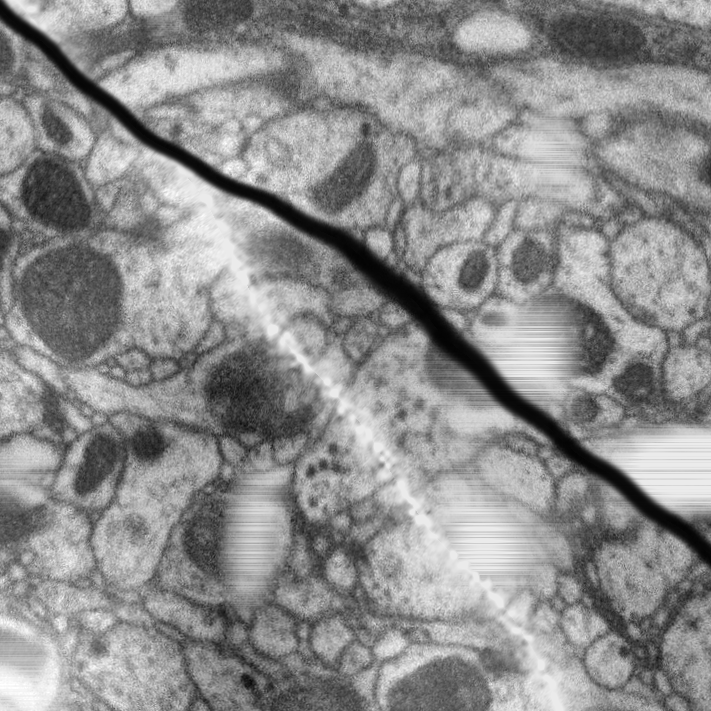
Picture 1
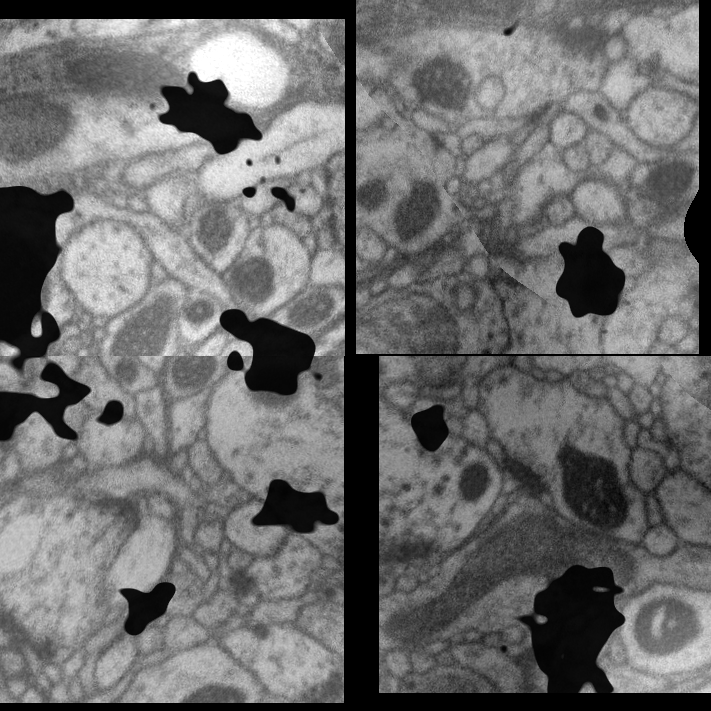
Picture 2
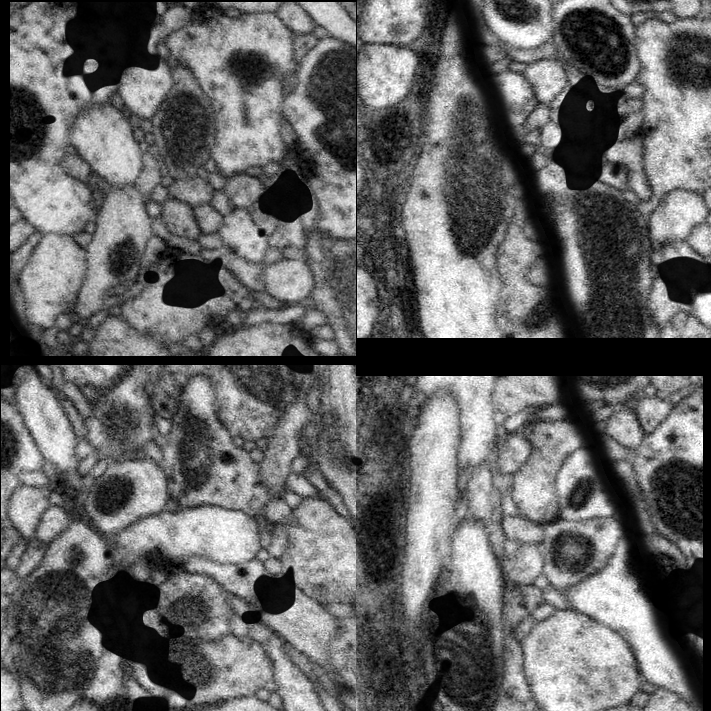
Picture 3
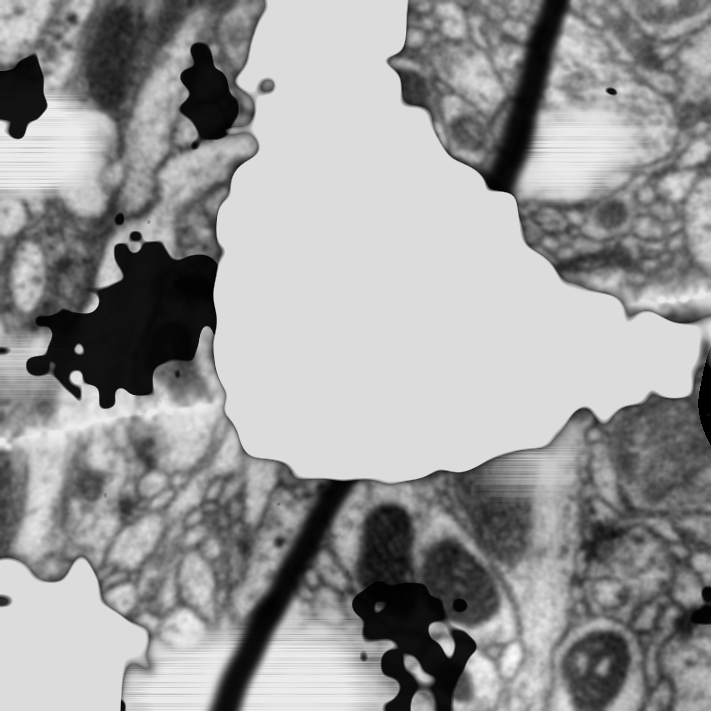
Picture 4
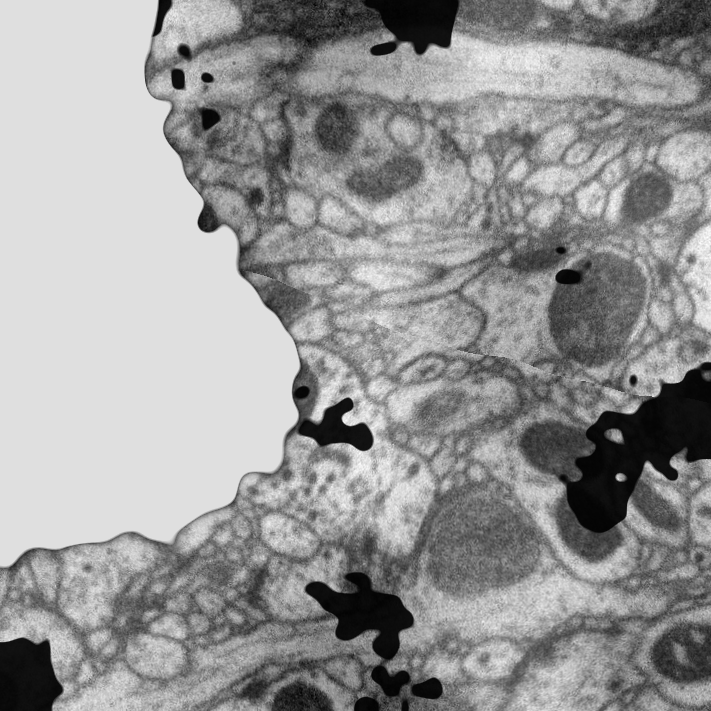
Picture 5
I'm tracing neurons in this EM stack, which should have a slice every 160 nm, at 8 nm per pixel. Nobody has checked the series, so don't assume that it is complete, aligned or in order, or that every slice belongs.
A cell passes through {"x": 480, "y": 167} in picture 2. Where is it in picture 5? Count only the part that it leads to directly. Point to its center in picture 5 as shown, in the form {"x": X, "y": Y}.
{"x": 549, "y": 148}

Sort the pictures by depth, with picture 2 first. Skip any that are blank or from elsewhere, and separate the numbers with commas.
2, 4, 5, 1, 3

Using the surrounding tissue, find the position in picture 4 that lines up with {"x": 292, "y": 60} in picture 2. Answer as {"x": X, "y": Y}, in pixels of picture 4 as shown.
{"x": 68, "y": 209}

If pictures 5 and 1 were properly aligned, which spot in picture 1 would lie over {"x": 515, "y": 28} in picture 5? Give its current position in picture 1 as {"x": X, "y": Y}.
{"x": 190, "y": 36}

